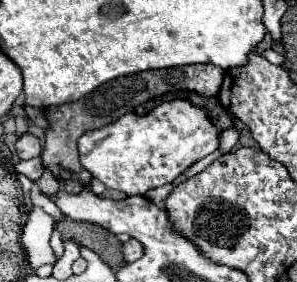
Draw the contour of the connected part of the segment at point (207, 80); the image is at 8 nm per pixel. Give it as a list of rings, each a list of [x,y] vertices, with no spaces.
[[[214,64],[178,66],[178,68],[170,68],[170,70],[168,68],[166,70],[148,70],[148,72],[138,72],[138,74],[130,74],[130,76],[122,76],[112,82],[106,82],[78,102],[50,106],[46,110],[46,118],[50,122],[50,128],[46,130],[46,148],[42,154],[42,162],[46,168],[52,170],[52,174],[58,180],[76,180],[86,186],[92,180],[92,176],[80,164],[78,148],[76,148],[76,142],[84,132],[94,130],[94,128],[102,128],[110,122],[118,120],[120,116],[132,112],[136,106],[140,106],[156,96],[164,96],[170,90],[190,90],[190,92],[198,92],[204,98],[212,98],[220,90],[222,76],[224,76],[224,70]]]

